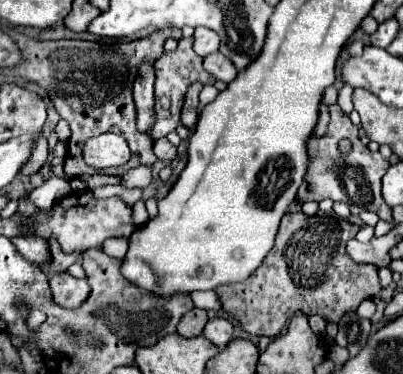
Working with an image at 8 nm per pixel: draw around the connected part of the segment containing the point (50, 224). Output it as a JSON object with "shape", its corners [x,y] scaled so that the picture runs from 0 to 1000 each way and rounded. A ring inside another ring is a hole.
{"shape":[[[176,513],[166,519],[171,529],[146,535],[122,578],[107,578],[107,567],[97,561],[87,578],[87,610],[107,636],[141,636],[141,647],[151,652],[151,668],[161,679],[176,674],[211,674],[216,663],[236,663],[251,658],[256,642],[266,636],[320,636],[335,615],[330,599],[330,556],[315,551],[300,529],[261,529],[261,535],[241,535],[226,524],[226,513]],[[196,540],[196,545],[181,545]],[[216,540],[216,545],[201,545]]]}

